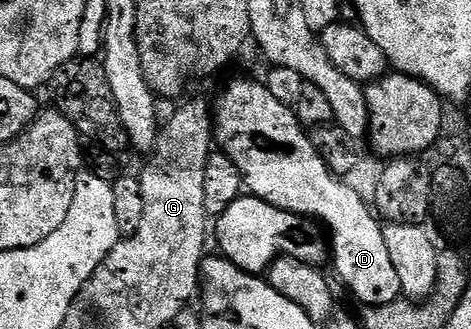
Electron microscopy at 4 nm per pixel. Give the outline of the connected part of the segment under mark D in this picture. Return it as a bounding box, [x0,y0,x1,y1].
[213,79,401,307]

